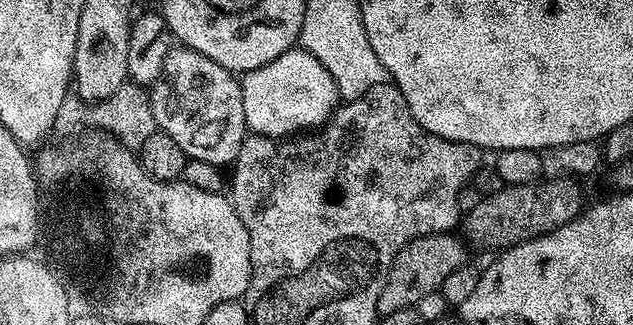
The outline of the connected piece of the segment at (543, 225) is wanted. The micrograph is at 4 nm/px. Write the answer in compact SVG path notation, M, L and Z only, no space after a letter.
M547 178L541 182L532 184L516 184L515 186L503 185L500 192L479 197L478 203L470 210L470 215L465 215L464 226L470 229L470 234L482 246L498 246L505 248L515 246L521 242L527 242L533 238L544 236L548 232L556 232L564 224L568 224L573 218L578 217L587 205L588 199L582 195L581 181L572 178Z

